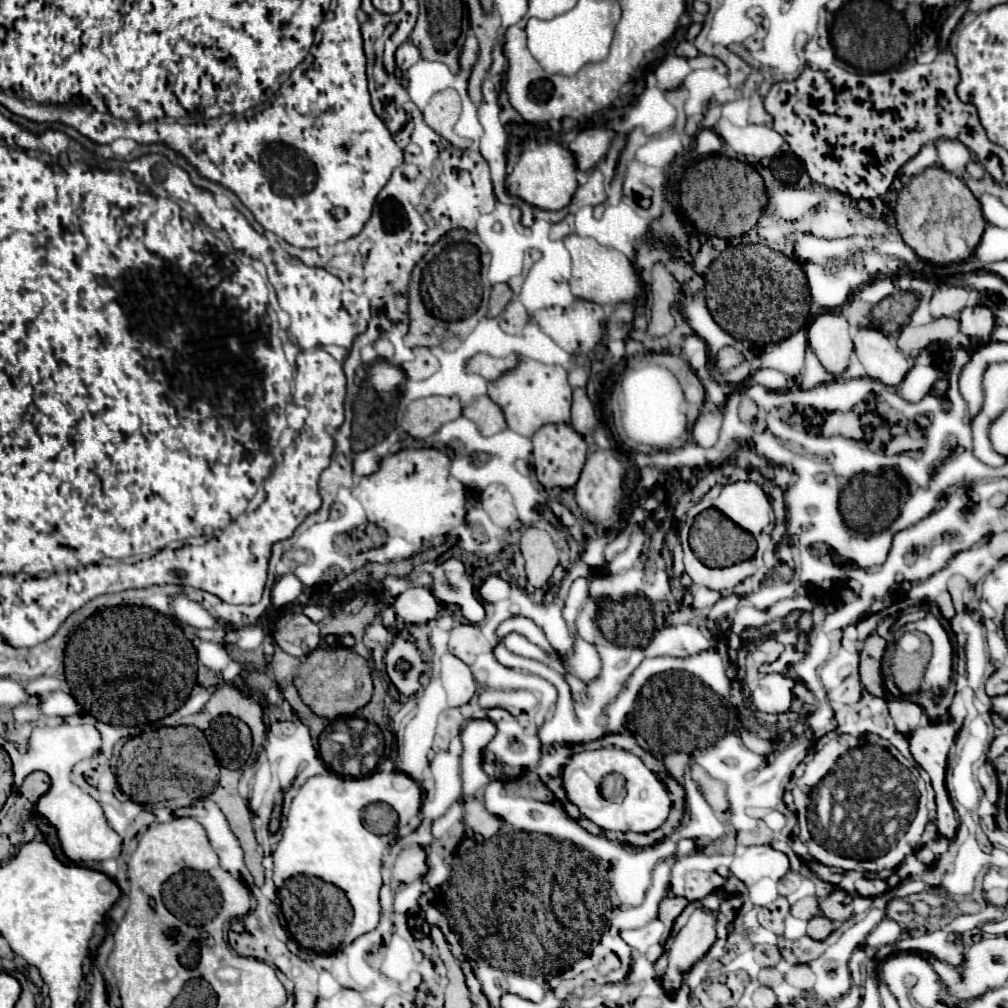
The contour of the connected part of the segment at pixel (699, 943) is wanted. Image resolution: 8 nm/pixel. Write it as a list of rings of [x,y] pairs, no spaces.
[[[694,910],[686,926],[672,940],[668,952],[668,968],[662,976],[662,988],[666,994],[674,994],[682,986],[682,978],[700,962],[710,946],[716,942],[714,930],[716,914],[708,910]]]

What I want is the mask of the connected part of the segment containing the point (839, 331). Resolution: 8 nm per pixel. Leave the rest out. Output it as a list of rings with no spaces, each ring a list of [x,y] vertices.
[[[826,312],[818,316],[808,328],[810,348],[816,352],[820,364],[834,376],[842,374],[854,350],[850,324],[842,314]]]

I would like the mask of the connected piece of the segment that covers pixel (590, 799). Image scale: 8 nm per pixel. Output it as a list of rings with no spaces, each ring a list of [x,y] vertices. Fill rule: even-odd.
[[[600,748],[600,750],[592,750],[592,752],[580,752],[574,754],[568,762],[568,766],[564,768],[564,790],[568,800],[578,806],[578,810],[592,820],[594,824],[598,824],[602,830],[620,830],[620,832],[652,832],[656,828],[660,828],[672,808],[670,796],[666,786],[654,776],[652,770],[646,768],[646,764],[624,750],[618,748]],[[606,774],[622,774],[626,778],[626,798],[622,800],[622,804],[614,804],[602,798],[602,794],[598,792],[598,782],[602,776]]]

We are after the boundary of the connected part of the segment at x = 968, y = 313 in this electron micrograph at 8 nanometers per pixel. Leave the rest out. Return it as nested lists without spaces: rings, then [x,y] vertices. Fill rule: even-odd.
[[[972,306],[964,308],[960,314],[960,330],[970,338],[970,340],[980,340],[988,342],[990,334],[994,328],[994,314],[986,306]]]

